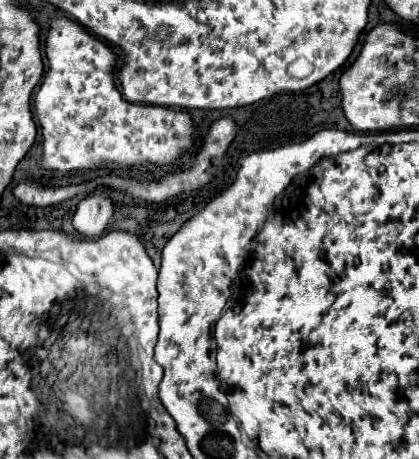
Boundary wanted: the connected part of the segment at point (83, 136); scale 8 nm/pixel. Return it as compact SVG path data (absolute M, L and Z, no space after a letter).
M52 17L48 21L48 33L46 33L46 59L48 59L48 73L34 97L34 107L36 107L36 117L42 125L44 141L42 151L42 161L40 161L40 167L42 169L50 169L50 171L80 171L80 169L100 169L108 163L116 163L120 167L140 167L140 165L146 165L146 163L152 163L152 165L172 165L180 155L184 155L186 151L192 149L194 145L194 121L190 117L188 111L174 111L174 109L168 109L168 107L152 107L152 105L138 105L138 103L128 103L124 101L124 97L120 95L120 91L116 89L114 85L114 67L118 63L114 51L100 39L92 37L90 33L86 33L76 21L68 19L68 17Z

